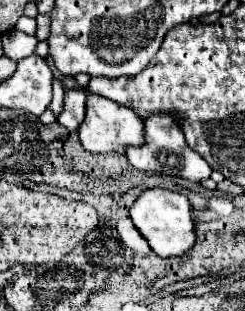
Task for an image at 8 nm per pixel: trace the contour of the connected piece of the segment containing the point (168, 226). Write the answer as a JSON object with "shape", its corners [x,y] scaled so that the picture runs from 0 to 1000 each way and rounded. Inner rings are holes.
{"shape":[[[604,608],[588,614],[531,672],[531,704],[580,762],[612,781],[620,807],[653,826],[751,820],[800,781],[800,736],[784,704],[784,659],[743,621],[678,614],[678,608]]]}

